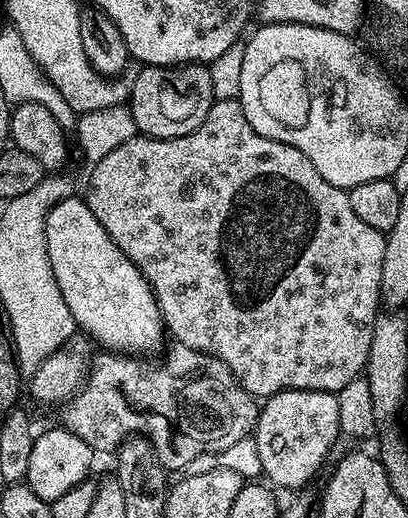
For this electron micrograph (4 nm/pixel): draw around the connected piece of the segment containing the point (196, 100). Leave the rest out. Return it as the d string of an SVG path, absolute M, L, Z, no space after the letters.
M182 64L175 68L154 68L144 66L139 69L140 73L135 73L132 90L128 93L126 101L127 109L132 113L136 131L142 136L153 136L159 140L166 138L178 138L179 136L188 136L210 114L210 106L214 103L211 88L211 70L203 64Z

